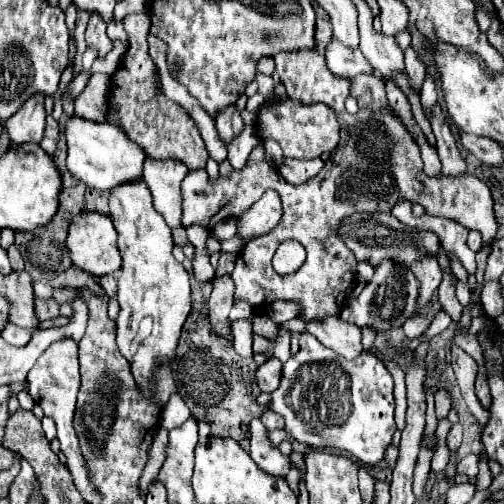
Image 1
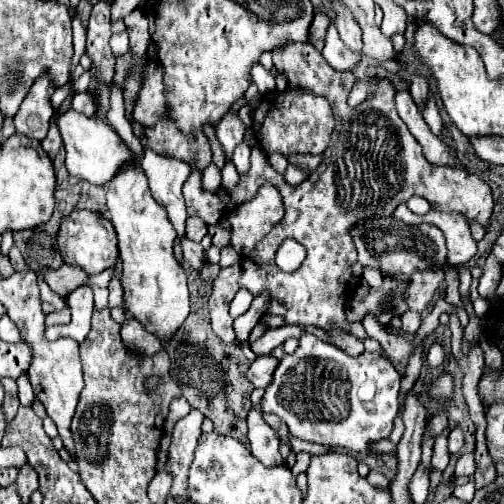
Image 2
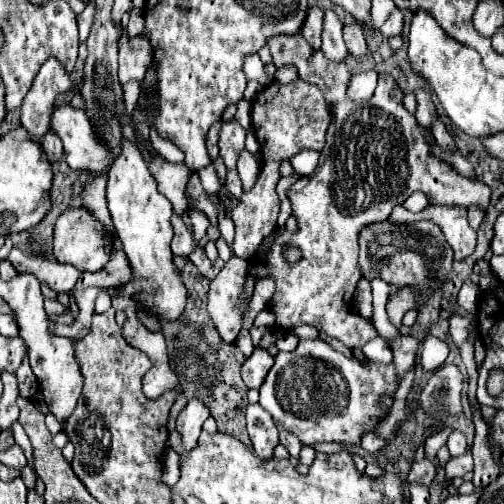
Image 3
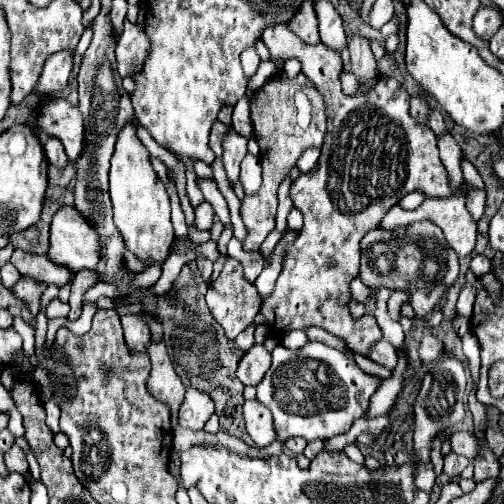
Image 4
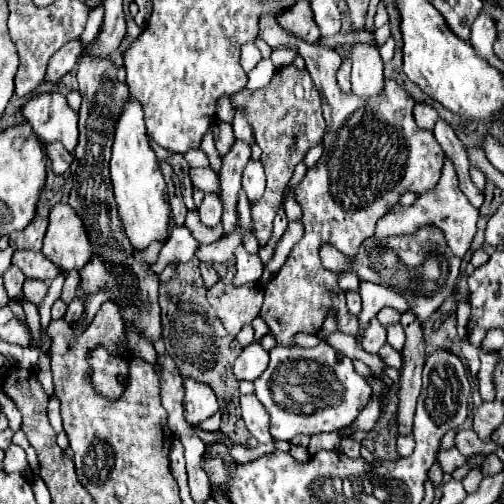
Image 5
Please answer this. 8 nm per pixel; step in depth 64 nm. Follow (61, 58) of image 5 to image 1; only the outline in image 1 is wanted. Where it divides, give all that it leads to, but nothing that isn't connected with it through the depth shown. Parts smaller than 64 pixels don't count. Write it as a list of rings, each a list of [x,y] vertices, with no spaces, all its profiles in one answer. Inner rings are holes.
[[[44,94],[30,96],[24,106],[4,124],[10,134],[12,144],[22,142],[40,142],[46,128],[46,110],[44,110]]]

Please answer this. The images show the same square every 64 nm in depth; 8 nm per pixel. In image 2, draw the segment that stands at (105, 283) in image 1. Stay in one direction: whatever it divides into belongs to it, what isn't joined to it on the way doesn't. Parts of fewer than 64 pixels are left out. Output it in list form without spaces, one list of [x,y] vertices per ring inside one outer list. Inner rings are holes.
[[[113,278],[109,284],[108,306],[110,309],[124,308],[123,288],[118,278]]]

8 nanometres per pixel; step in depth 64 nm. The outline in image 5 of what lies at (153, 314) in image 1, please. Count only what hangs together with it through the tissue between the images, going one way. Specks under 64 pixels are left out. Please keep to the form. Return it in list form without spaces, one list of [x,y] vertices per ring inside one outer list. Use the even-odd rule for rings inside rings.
[[[128,96],[124,102],[122,114],[116,122],[116,136],[112,144],[112,160],[110,160],[110,178],[114,196],[118,202],[118,214],[124,222],[124,230],[132,240],[136,250],[144,250],[152,240],[168,238],[168,220],[170,220],[170,204],[166,182],[158,164],[158,158],[150,146],[150,136],[144,124],[144,110],[136,96]]]

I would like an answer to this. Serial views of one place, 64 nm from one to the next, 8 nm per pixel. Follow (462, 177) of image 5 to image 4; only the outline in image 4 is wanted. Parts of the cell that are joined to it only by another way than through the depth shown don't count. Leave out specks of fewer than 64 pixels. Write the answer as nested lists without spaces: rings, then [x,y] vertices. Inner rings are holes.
[[[432,108],[432,114],[430,114],[430,122],[428,122],[428,126],[432,128],[432,132],[434,132],[438,138],[444,136],[444,134],[448,134],[448,128],[446,128],[446,124],[444,124],[442,114],[440,114],[438,110],[434,110],[434,108]],[[474,186],[468,188],[466,204],[468,204],[468,210],[472,212],[474,220],[480,220],[480,216],[484,214],[484,200],[486,200],[486,192],[484,190],[478,190]]]

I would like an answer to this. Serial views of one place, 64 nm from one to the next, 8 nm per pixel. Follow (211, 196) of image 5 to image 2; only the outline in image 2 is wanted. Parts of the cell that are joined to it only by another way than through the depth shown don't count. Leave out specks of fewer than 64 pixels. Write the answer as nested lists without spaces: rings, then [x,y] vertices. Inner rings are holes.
[[[190,216],[190,218],[186,220],[186,236],[188,236],[190,240],[194,240],[194,242],[200,242],[200,240],[208,234],[206,228],[208,228],[208,226],[206,226],[204,220],[200,220],[198,216]]]

